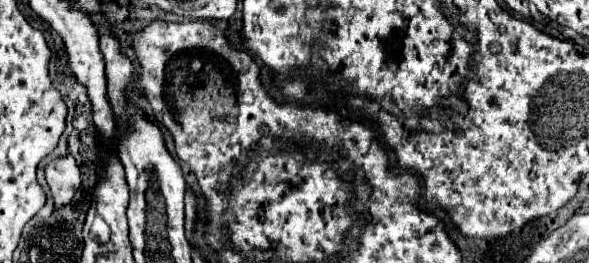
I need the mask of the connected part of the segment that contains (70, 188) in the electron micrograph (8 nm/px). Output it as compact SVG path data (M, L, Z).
M69 154L61 160L53 160L45 168L45 178L55 200L55 210L69 206L81 186L81 174L75 164L75 158Z

